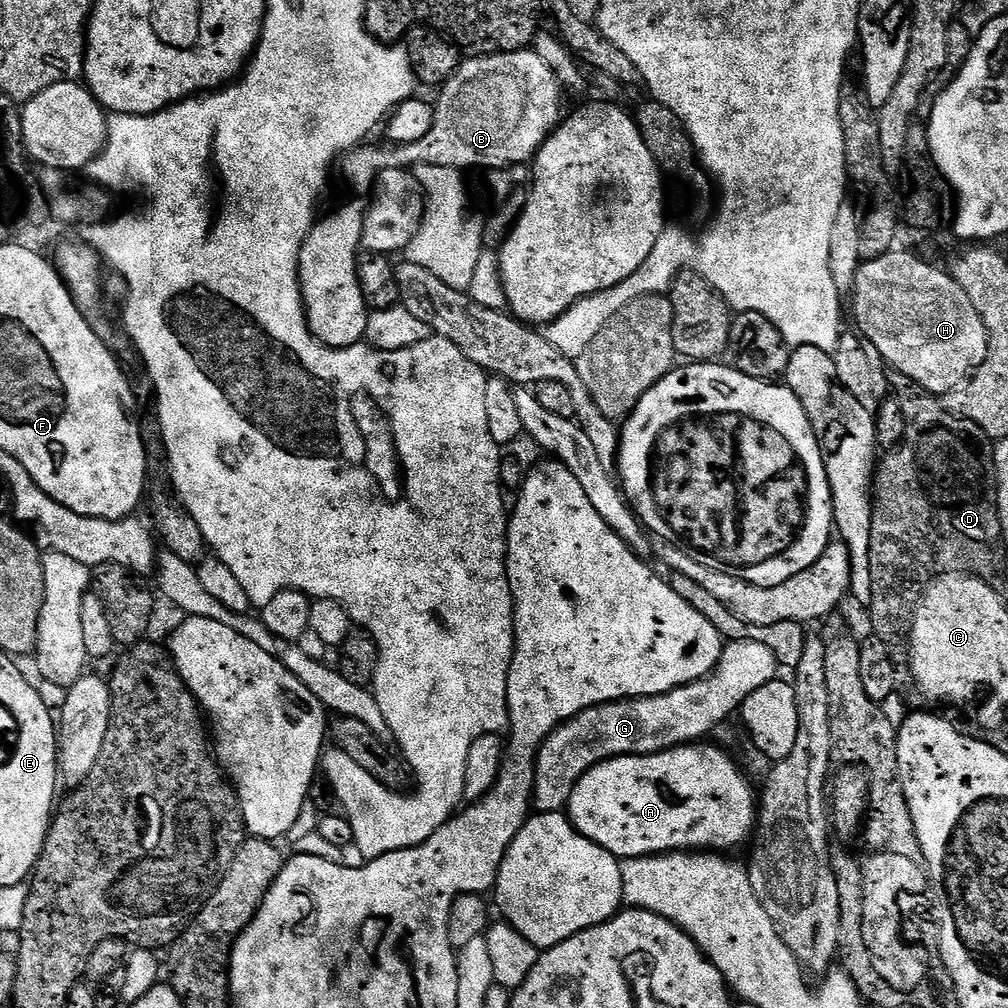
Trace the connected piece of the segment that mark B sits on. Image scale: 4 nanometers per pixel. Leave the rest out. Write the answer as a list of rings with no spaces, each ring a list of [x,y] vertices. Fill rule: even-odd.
[[[534,50],[495,52],[492,56],[465,59],[439,89],[436,118],[426,138],[409,144],[365,143],[345,152],[338,164],[352,192],[373,191],[376,179],[386,170],[415,169],[418,164],[447,168],[509,168],[535,161],[536,153],[560,127],[566,89]]]

